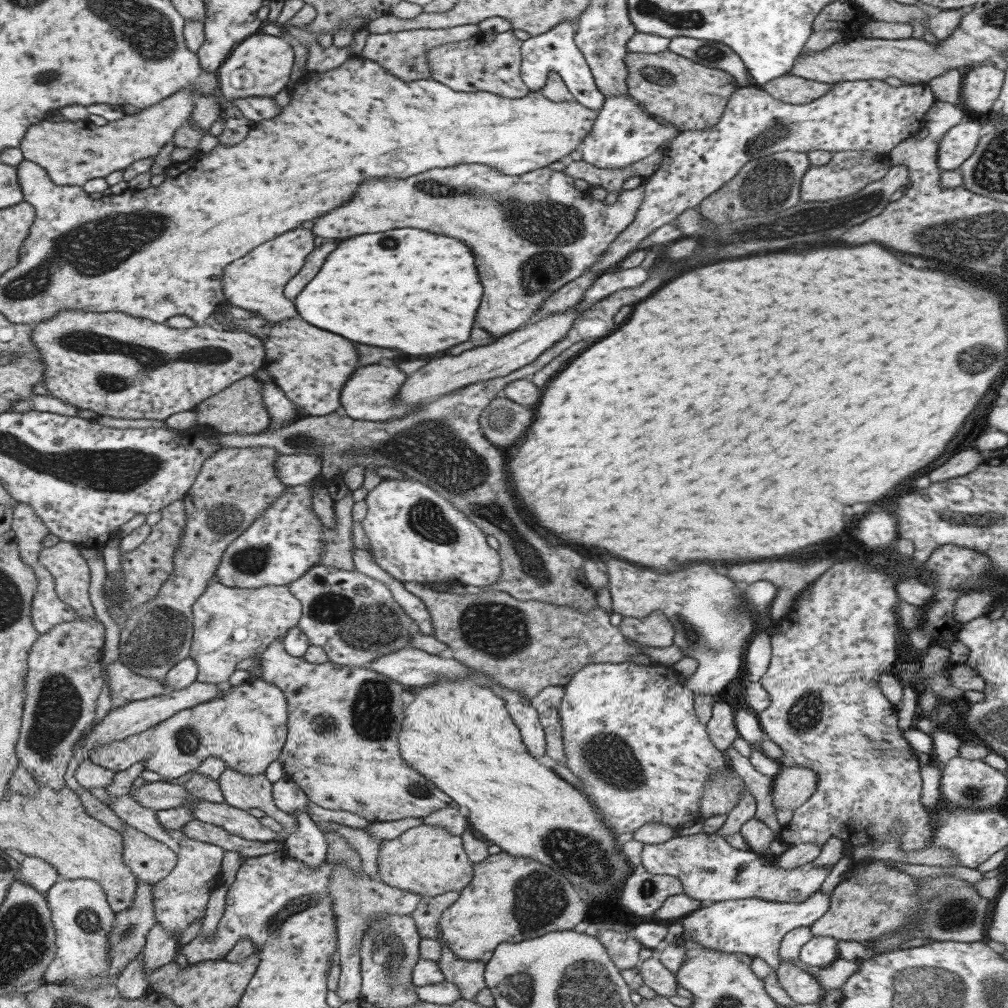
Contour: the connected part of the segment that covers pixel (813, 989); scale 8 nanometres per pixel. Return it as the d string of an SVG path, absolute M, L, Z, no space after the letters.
M780 962L776 969L776 978L784 992L797 1005L820 1003L824 992L815 976L798 968L793 962Z

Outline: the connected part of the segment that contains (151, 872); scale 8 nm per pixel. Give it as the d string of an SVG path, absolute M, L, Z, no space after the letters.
M125 823L122 825L124 833L120 834L123 844L121 856L135 880L153 884L169 874L177 862L175 853L166 844Z

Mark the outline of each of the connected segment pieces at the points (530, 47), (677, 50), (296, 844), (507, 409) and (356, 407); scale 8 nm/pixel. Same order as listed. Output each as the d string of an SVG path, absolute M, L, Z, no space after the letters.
M564 21L548 32L521 42L520 78L529 91L539 91L542 84L545 84L547 74L555 72L562 79L575 101L587 109L598 111L603 105L604 96L595 86L588 65L585 63L581 51L574 44L574 30L573 23Z
M677 36L668 43L668 51L687 58L690 62L727 73L739 87L747 84L748 71L739 56L723 43Z
M305 812L294 814L297 818L297 829L283 840L283 851L289 857L297 858L309 870L319 868L325 863L325 835L317 828Z
M505 397L491 399L478 415L483 436L495 447L513 446L531 422L531 410Z
M375 364L375 366L365 366L365 368L359 368L357 372L353 372L353 374L348 377L347 382L345 382L343 388L341 388L341 392L339 392L339 411L347 415L349 418L352 418L353 420L365 420L369 422L391 422L391 420L401 420L403 416L407 416L407 414L415 412L415 408L419 408L420 405L424 405L413 403L413 405L405 406L405 403L401 403L399 399L395 399L395 396L397 395L397 392L399 392L399 389L401 388L403 382L405 382L405 374L403 374L401 370L397 370L395 366L393 366L393 368L385 368L385 366L377 366L377 364Z

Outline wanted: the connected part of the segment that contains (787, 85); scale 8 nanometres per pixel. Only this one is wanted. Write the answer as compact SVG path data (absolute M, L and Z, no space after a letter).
M783 74L765 82L761 88L773 99L787 104L807 104L825 92L829 92L831 85L807 80L791 74Z

